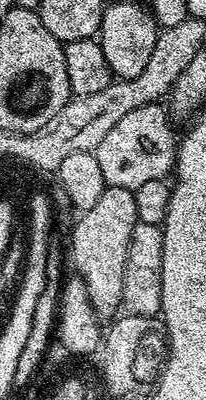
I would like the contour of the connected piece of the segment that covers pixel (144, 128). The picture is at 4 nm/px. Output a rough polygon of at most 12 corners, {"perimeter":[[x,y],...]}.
{"perimeter":[[162,102],[125,113],[94,154],[108,187],[167,179],[177,135]]}

